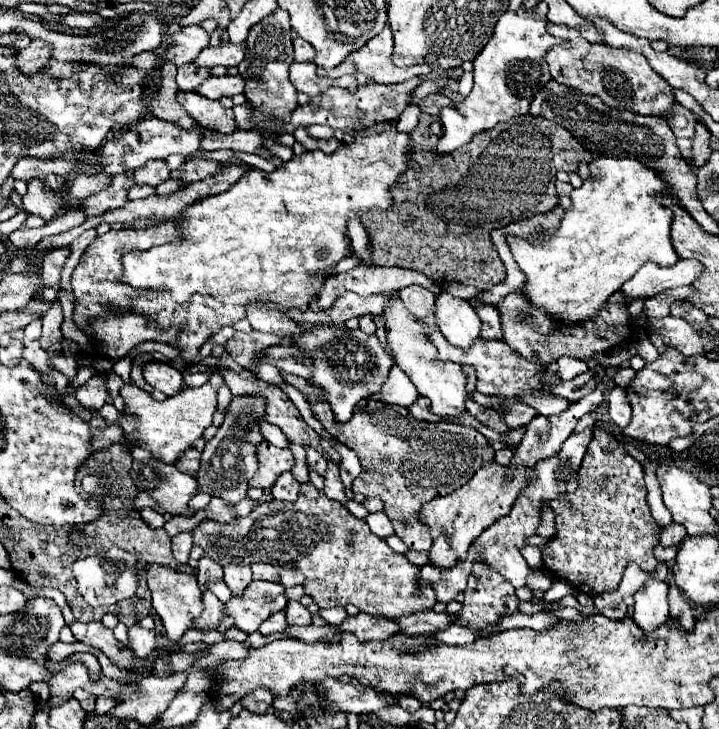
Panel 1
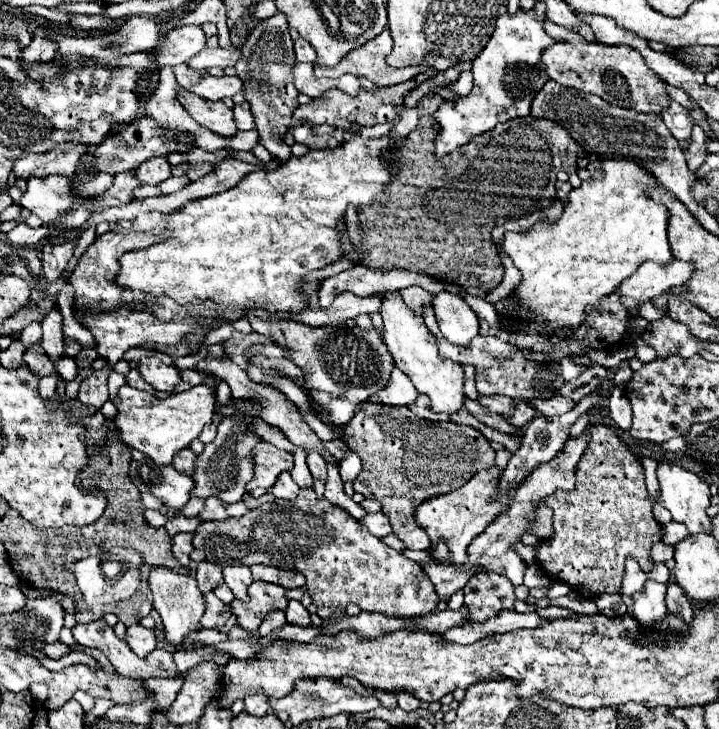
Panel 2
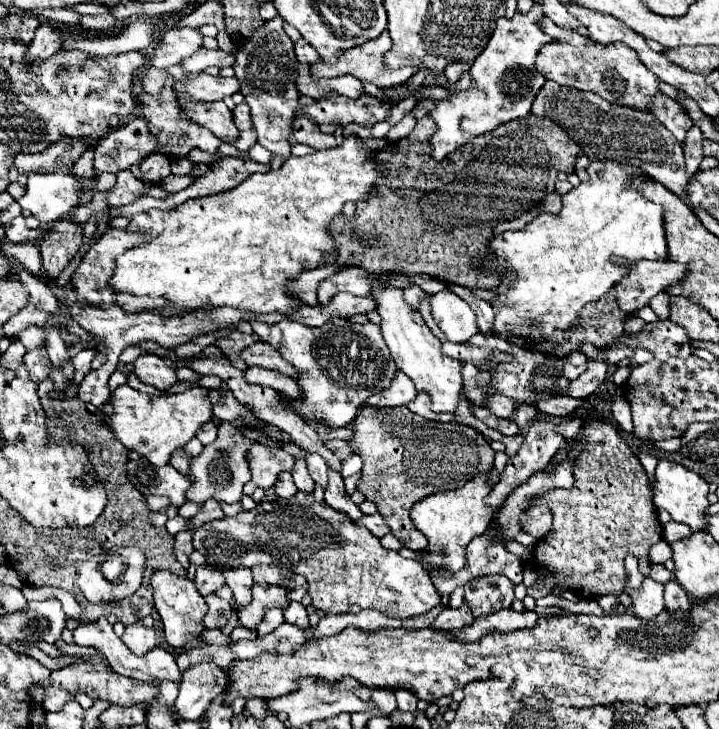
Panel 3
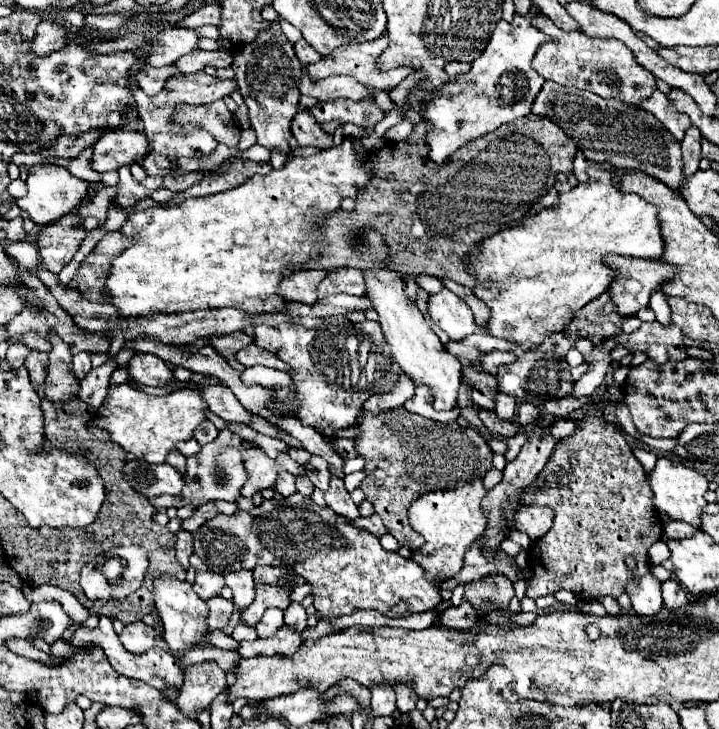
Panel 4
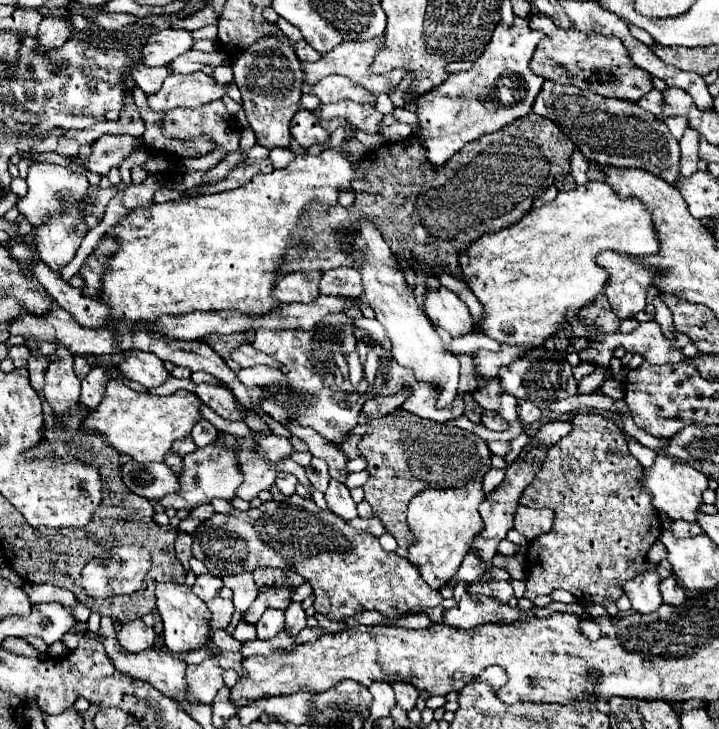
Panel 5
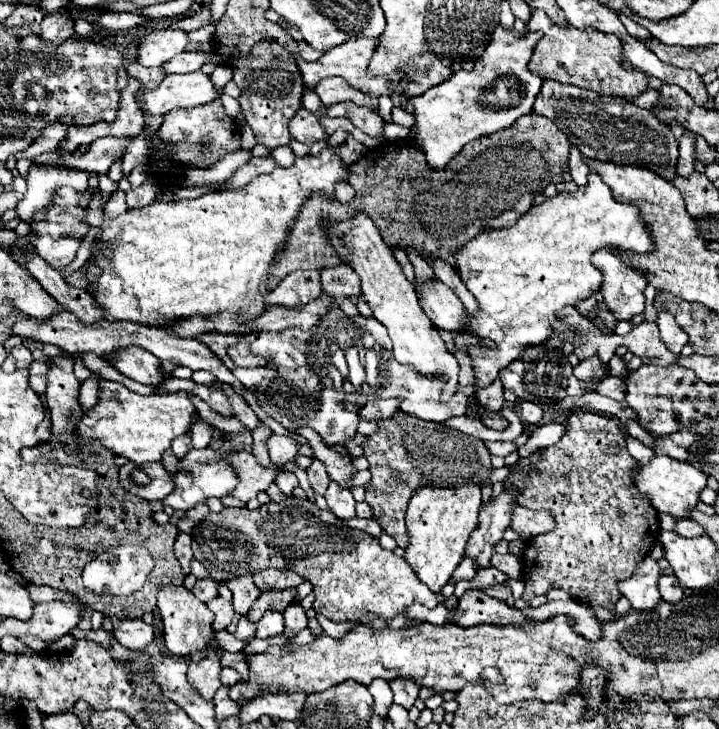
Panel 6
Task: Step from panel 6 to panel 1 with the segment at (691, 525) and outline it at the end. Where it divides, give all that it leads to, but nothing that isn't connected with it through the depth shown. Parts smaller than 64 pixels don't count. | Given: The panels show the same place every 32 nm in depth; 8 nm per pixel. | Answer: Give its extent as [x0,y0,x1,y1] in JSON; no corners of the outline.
[658,524,686,546]

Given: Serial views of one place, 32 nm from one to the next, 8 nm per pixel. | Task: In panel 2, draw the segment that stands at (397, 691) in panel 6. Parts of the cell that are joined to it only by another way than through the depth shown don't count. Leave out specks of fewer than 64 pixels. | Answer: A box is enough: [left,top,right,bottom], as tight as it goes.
[396,692,420,712]

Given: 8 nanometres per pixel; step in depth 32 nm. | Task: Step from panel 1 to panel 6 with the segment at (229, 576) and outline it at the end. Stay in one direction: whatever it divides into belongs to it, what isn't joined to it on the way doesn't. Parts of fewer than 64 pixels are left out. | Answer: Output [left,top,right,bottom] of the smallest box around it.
[224,576,260,614]

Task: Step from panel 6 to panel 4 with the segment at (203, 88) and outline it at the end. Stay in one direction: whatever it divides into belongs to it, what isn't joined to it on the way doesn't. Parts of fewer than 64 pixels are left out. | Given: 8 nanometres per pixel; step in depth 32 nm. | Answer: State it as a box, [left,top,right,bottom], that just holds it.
[154,72,238,106]

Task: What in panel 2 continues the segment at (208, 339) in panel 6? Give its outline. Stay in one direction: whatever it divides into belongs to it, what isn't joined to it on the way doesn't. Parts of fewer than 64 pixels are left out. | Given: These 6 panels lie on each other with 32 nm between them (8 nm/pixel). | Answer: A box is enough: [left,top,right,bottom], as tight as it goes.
[222,332,274,368]

